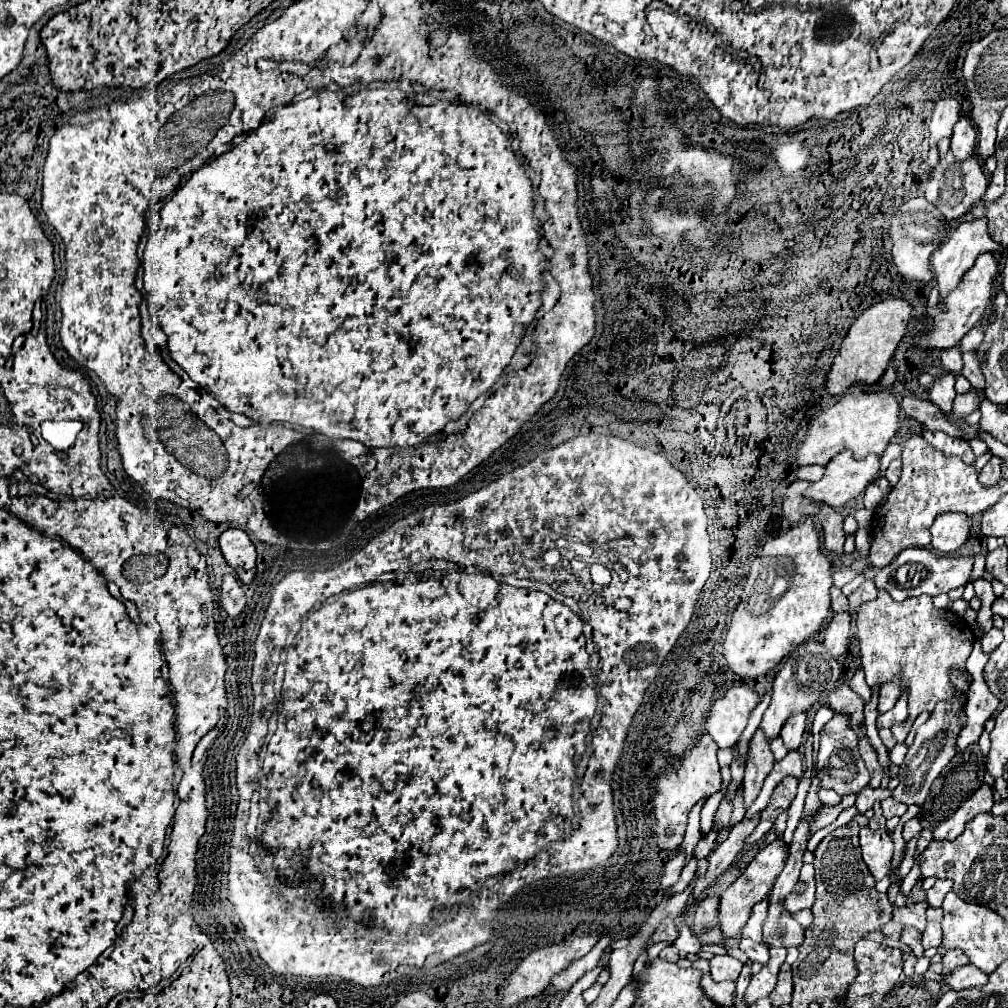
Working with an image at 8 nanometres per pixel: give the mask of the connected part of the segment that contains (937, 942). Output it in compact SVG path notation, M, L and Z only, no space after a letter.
M929 922L927 928L925 928L925 932L923 932L923 938L921 938L923 948L931 948L931 946L939 948L939 946L941 946L941 940L943 940L941 924L937 924L937 922Z

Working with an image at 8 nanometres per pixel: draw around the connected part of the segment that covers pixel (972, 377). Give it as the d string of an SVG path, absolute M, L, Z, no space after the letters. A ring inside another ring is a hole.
M967 352L963 354L963 376L971 382L971 388L977 390L977 392L983 392L985 388L985 380L983 380L983 374L979 370L979 362L975 360L975 354L973 352Z

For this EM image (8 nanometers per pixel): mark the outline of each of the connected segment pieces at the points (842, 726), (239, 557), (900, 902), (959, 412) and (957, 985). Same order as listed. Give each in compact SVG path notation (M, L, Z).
M835 714L823 728L819 734L819 752L817 752L817 776L819 776L819 784L825 790L835 790L839 796L845 794L859 794L863 788L869 786L869 770L865 768L865 762L859 756L857 750L857 734L851 732L851 728L847 728L847 716L839 716Z
M229 528L221 534L219 546L227 564L237 572L243 584L249 584L255 576L255 546L241 528Z
M895 868L893 872L891 872L891 886L889 886L889 890L887 890L887 896L889 896L889 902L893 904L893 906L899 906L899 908L903 908L905 904L907 904L907 898L901 894L901 888L899 888L899 882L901 882L901 876L899 876L899 868Z
M967 392L967 394L959 394L953 402L953 414L955 418L965 418L967 414L971 414L973 410L979 408L979 394L977 392Z
M973 964L959 966L959 968L955 968L949 974L933 974L933 972L927 972L925 978L937 980L937 982L945 982L953 990L963 990L963 988L969 988L969 986L983 986L989 980L989 976L983 974L979 968L975 968Z

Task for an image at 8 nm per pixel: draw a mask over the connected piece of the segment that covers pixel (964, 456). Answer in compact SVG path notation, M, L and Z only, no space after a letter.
M921 424L921 428L923 428L923 438L925 438L929 444L933 444L935 448L939 448L943 454L959 456L965 464L973 464L973 462L975 462L975 456L973 456L973 452L971 452L969 442L965 442L965 440L961 440L961 438L953 438L953 436L945 434L945 432L933 432L933 430L925 428L923 424Z

